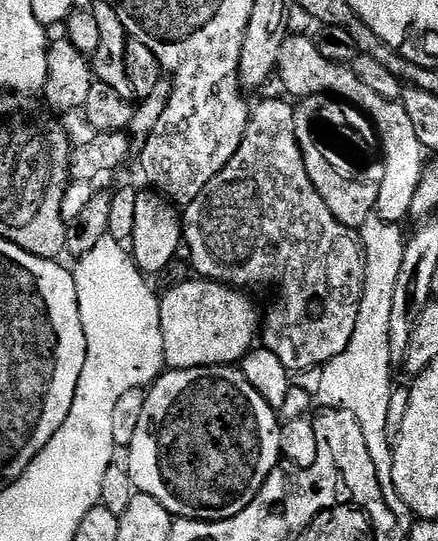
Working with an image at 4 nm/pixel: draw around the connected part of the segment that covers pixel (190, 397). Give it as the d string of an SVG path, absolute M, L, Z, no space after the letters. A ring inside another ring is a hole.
M235 365L226 366L199 366L189 370L169 369L161 373L160 377L152 383L147 391L148 399L142 408L142 420L138 420L138 432L134 432L132 445L127 447L128 461L126 467L128 474L132 478L133 487L139 493L146 496L154 496L164 505L169 514L179 516L180 518L195 518L197 522L221 522L227 518L238 516L250 503L256 499L258 492L266 484L270 472L278 465L281 465L282 455L280 453L280 428L282 425L277 411L272 409L270 404L266 404L264 397L246 380L243 369Z

